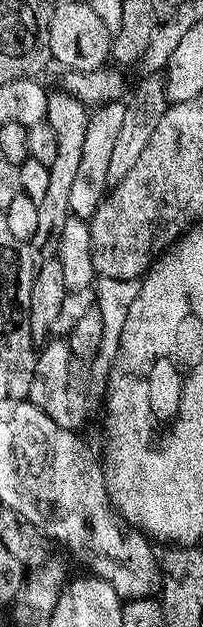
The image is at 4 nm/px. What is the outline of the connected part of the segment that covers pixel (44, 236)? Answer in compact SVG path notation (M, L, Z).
M64 90L49 92L47 98L47 114L45 120L51 126L56 139L55 162L51 162L49 173L51 182L49 183L47 194L43 197L43 202L39 204L39 230L30 238L29 245L35 248L35 256L47 258L51 249L56 245L58 238L63 234L63 226L71 218L69 214L69 198L71 186L75 179L75 174L79 170L79 162L83 155L83 141L87 134L87 124L89 122L90 109L77 96Z

